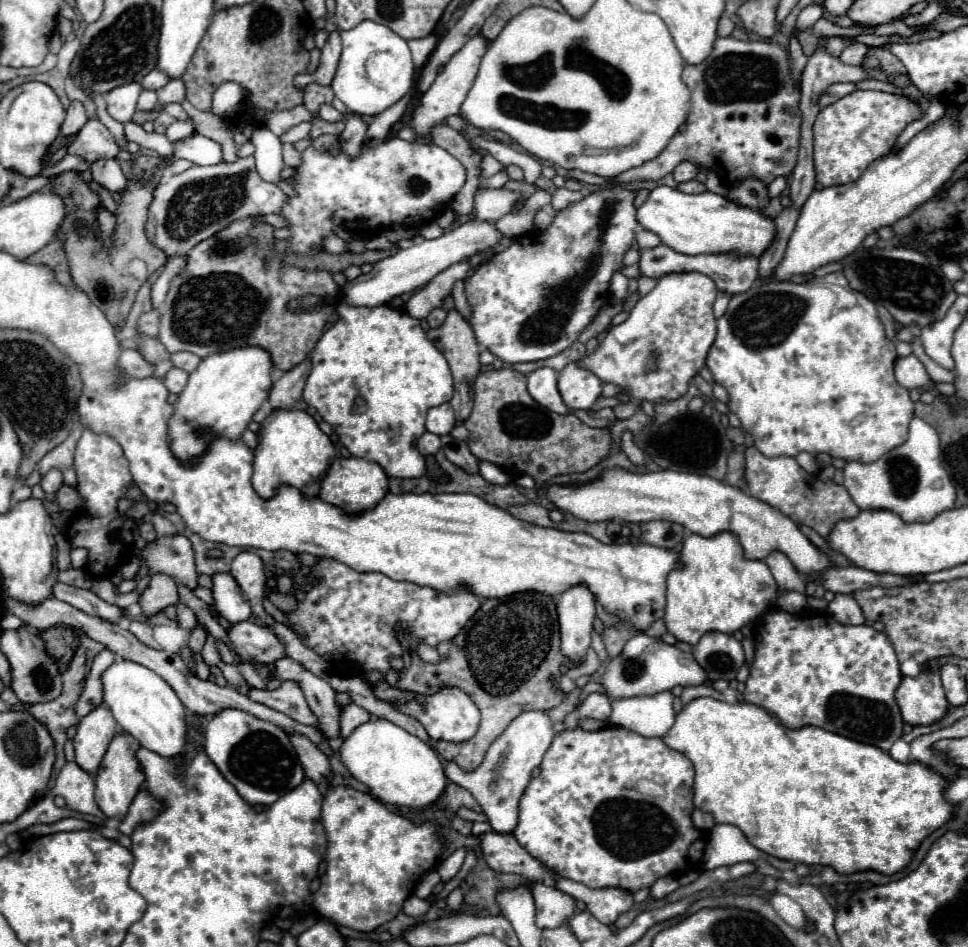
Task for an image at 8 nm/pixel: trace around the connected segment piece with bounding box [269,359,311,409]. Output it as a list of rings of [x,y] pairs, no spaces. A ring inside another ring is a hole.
[[[305,359],[303,363],[299,363],[297,367],[293,367],[287,373],[283,373],[281,379],[277,379],[273,383],[273,387],[269,391],[269,403],[273,409],[291,409],[301,399],[301,391],[305,387],[309,369],[311,369],[311,363],[309,363],[309,359]]]

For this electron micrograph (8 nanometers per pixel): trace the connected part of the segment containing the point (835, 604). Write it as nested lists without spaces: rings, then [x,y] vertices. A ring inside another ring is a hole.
[[[835,595],[835,599],[829,603],[829,611],[831,615],[835,611],[835,621],[843,625],[863,625],[865,623],[863,611],[859,609],[857,601],[851,595]]]

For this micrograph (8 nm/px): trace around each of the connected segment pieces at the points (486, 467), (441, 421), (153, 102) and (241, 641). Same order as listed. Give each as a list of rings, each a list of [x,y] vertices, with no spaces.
[[[487,461],[479,463],[479,473],[481,473],[481,477],[483,477],[485,481],[489,481],[489,483],[493,483],[493,485],[507,485],[507,483],[511,483],[511,477],[509,477],[507,471],[503,471],[501,467],[491,465],[491,463],[487,463]]]
[[[443,403],[439,407],[433,407],[429,409],[427,413],[427,431],[429,433],[435,433],[439,437],[443,435],[449,435],[451,429],[455,427],[455,415],[453,415],[453,409],[449,403]]]
[[[143,91],[139,101],[137,101],[137,109],[143,109],[143,111],[151,111],[157,107],[157,93],[155,91]]]
[[[243,621],[229,631],[231,645],[241,659],[255,659],[261,663],[275,663],[287,657],[283,641],[267,625],[255,621]]]

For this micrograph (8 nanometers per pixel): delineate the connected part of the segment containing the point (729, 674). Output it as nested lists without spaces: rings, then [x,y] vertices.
[[[707,633],[693,649],[695,661],[707,671],[709,679],[733,681],[741,665],[745,663],[745,653],[741,641],[725,633]]]

